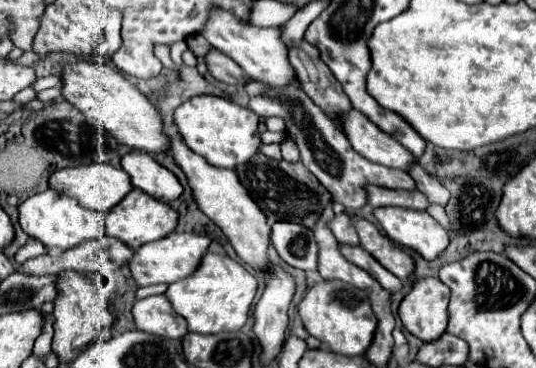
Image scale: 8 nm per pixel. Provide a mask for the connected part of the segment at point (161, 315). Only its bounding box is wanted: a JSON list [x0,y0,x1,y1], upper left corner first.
[131,296,187,338]

